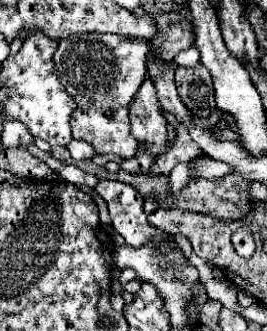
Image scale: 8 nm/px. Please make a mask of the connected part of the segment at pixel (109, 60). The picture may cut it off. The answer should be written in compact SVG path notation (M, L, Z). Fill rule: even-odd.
M83 34L67 36L55 50L55 68L61 84L75 98L77 110L71 114L71 132L75 140L89 142L97 154L117 154L123 160L137 154L139 142L131 136L129 104L135 90L145 80L145 40L127 40L119 34Z

